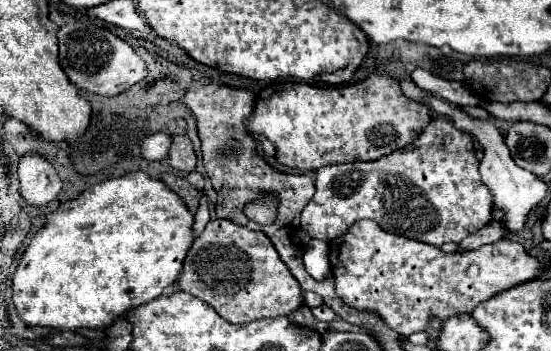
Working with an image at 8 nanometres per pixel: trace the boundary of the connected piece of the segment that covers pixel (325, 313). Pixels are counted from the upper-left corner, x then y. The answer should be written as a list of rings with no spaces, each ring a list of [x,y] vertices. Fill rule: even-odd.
[[[321,305],[321,307],[311,309],[311,315],[313,315],[317,321],[323,321],[323,323],[329,323],[329,321],[337,319],[337,315],[333,313],[333,309],[329,309],[327,305]]]

